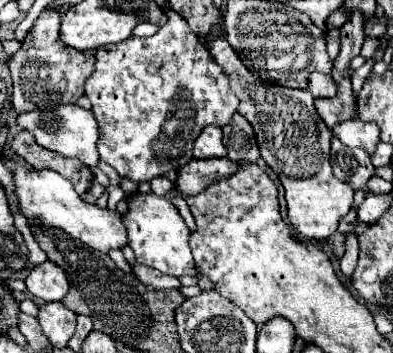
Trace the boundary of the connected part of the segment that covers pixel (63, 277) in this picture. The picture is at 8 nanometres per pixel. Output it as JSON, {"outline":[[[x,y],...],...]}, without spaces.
{"outline":[[[43,262],[35,266],[27,276],[25,284],[33,296],[45,302],[59,302],[69,292],[67,274],[53,262]]]}

